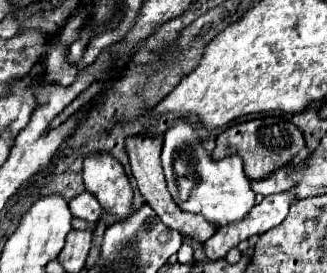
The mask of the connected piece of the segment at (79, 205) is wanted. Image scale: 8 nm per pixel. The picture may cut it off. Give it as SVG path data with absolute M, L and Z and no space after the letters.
M88 191L80 193L78 197L74 197L70 201L70 211L72 211L74 217L86 219L88 223L96 223L100 219L100 215L102 215L102 207L100 207L98 199Z

